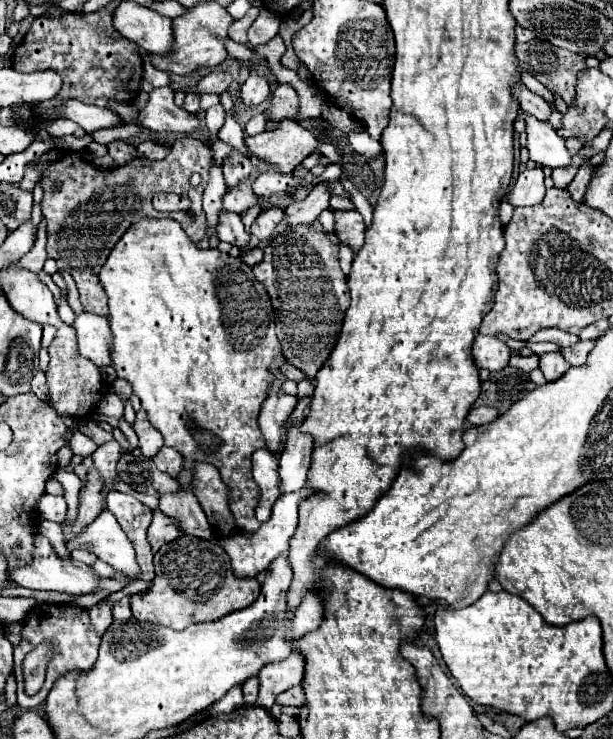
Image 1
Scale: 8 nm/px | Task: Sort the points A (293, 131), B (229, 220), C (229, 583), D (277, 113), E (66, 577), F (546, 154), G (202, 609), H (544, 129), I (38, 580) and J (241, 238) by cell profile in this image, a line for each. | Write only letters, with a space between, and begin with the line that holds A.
A
B J
C G
D
E I
F H

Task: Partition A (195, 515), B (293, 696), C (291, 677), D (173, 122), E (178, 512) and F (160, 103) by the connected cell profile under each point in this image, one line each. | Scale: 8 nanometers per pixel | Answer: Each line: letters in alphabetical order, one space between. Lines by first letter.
A E
B
C
D F

